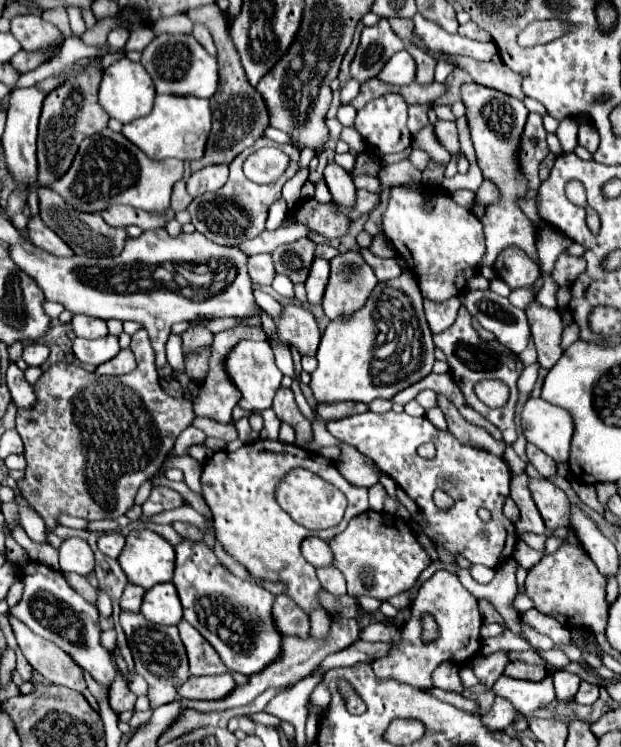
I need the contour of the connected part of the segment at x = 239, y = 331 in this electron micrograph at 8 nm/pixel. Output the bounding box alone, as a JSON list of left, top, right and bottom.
[194,324,270,424]

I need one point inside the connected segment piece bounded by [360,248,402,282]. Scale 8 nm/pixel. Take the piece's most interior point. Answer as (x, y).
(385, 268)

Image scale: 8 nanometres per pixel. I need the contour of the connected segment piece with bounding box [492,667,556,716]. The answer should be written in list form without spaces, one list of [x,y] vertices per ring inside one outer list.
[[[552,667],[547,670],[547,677],[540,682],[530,682],[530,680],[512,680],[512,678],[504,678],[500,676],[496,680],[496,684],[492,686],[492,690],[498,696],[504,696],[508,700],[512,700],[512,704],[516,706],[516,710],[520,714],[530,714],[532,710],[540,708],[542,704],[550,704],[555,700],[553,674],[555,669]]]

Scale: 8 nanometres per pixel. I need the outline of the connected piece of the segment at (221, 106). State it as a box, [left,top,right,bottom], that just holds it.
[188,2,270,172]

